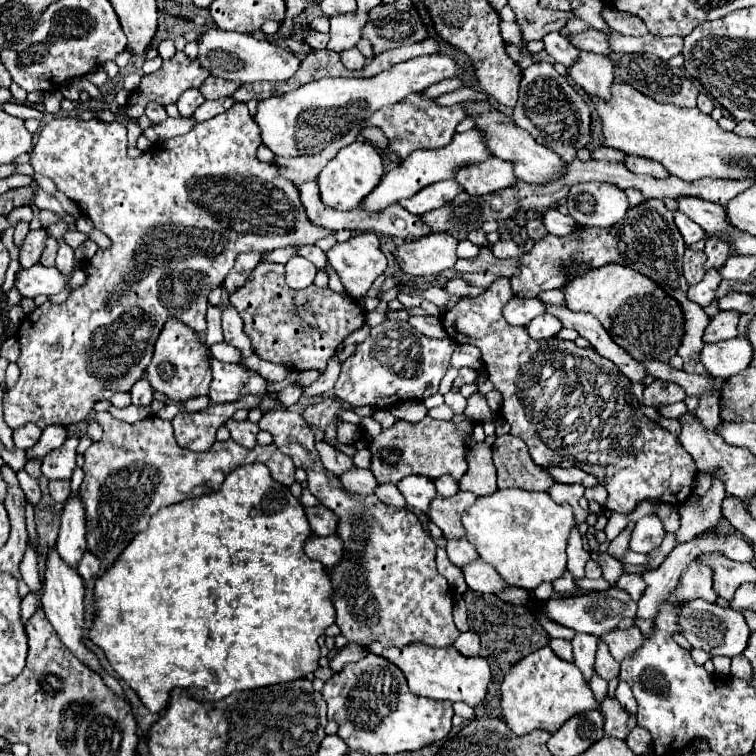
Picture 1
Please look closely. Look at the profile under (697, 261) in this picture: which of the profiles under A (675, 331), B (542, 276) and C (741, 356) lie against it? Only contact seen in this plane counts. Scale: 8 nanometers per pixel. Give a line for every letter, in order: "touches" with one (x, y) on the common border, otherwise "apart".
A: apart
B: touches (682, 268)
C: apart

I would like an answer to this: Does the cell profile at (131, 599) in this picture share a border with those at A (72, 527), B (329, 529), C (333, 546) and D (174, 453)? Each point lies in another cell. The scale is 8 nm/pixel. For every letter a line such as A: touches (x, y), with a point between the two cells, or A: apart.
A: apart
B: touches (308, 521)
C: touches (311, 557)
D: touches (195, 497)

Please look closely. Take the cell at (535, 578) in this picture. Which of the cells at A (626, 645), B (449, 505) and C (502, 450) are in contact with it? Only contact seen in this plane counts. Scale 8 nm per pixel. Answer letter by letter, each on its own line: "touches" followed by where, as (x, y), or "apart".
A: apart
B: touches (462, 516)
C: touches (523, 489)

